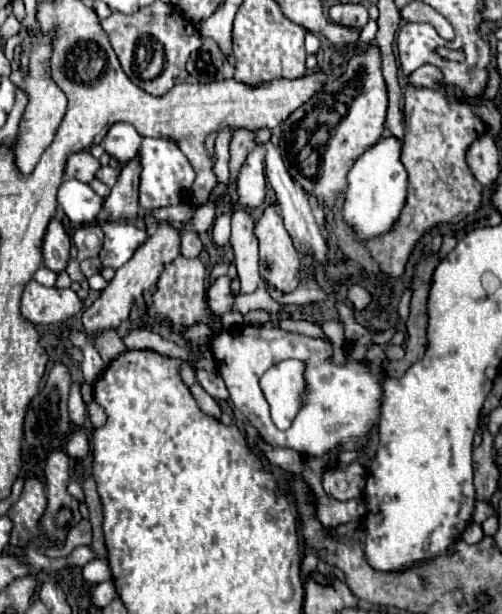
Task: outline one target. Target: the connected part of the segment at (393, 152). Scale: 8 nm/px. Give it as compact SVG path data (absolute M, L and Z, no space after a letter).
M381 137L375 145L371 145L351 167L349 171L349 187L345 191L345 207L343 219L353 225L357 239L367 241L371 237L379 237L387 233L399 217L407 195L407 171L401 163L401 141L397 137Z

